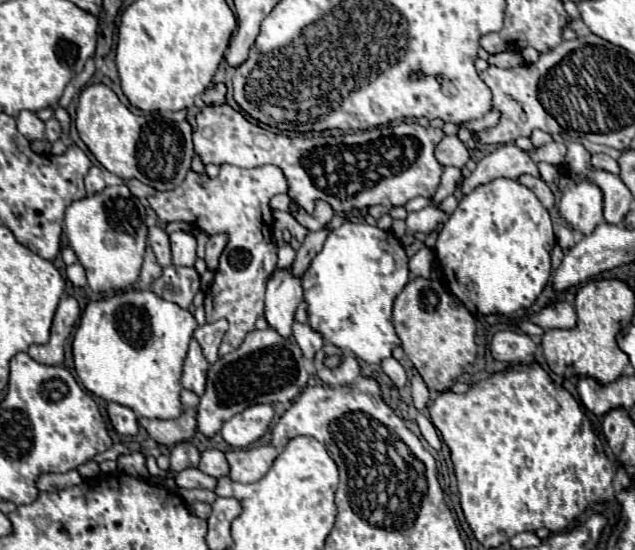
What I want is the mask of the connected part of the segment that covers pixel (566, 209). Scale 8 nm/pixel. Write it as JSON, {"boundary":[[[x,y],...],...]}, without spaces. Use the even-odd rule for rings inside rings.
{"boundary":[[[580,181],[578,185],[570,185],[564,195],[562,195],[562,201],[560,201],[560,217],[578,233],[582,235],[590,235],[598,223],[602,223],[602,191],[590,183],[590,181]]]}

